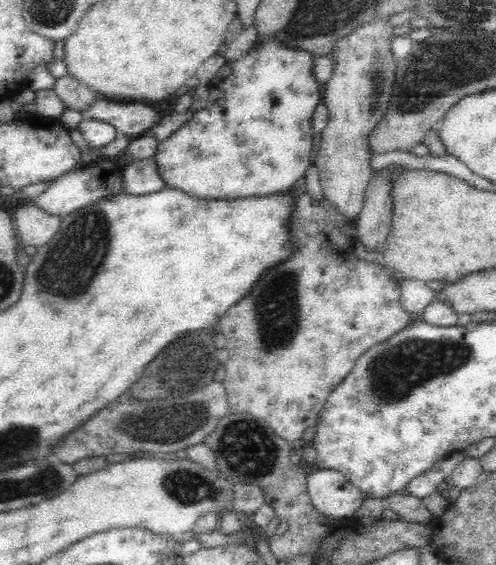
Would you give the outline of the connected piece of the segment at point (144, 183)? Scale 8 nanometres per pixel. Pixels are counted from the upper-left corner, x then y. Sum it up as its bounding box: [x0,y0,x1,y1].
[122,156,166,196]

